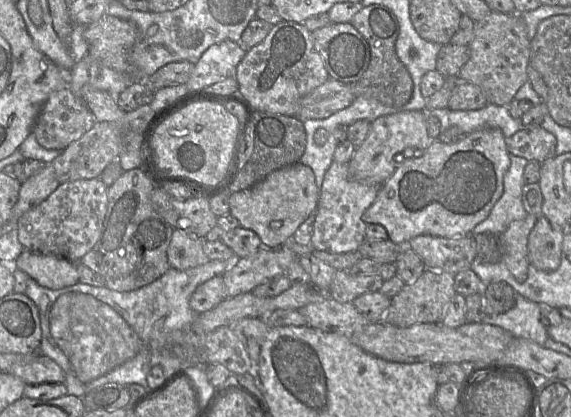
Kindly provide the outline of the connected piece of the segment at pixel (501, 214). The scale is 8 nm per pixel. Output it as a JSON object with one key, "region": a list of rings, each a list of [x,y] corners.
{"region":[[[511,155],[511,164],[504,175],[504,192],[493,206],[489,216],[479,223],[472,234],[503,233],[513,221],[523,220],[528,213],[522,203],[522,189],[525,185],[523,173],[529,161]]]}

